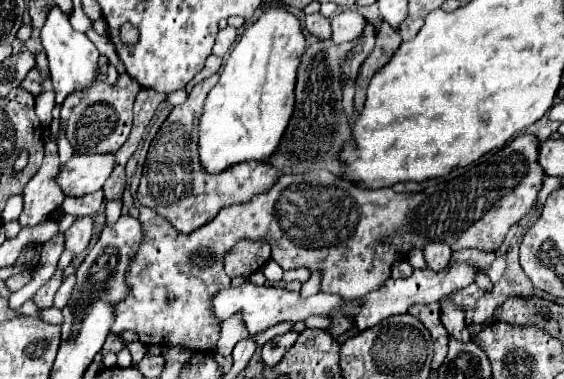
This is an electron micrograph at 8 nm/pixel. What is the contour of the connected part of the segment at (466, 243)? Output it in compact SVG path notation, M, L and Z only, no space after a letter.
M532 134L516 136L510 144L502 146L500 152L496 152L496 154L486 154L484 158L480 158L474 166L470 166L470 168L464 172L464 176L448 178L448 182L444 182L442 188L440 188L436 194L426 194L426 192L418 192L418 194L412 194L412 192L410 192L410 194L404 194L404 192L402 192L402 194L398 194L398 192L394 192L392 188L368 190L368 188L360 188L360 186L352 184L352 182L346 180L346 178L334 176L334 174L328 172L328 170L312 170L312 172L308 172L308 174L282 174L282 176L278 178L276 186L272 186L272 190L268 190L268 192L264 192L264 194L260 194L260 196L256 196L256 198L252 198L248 204L232 204L232 206L222 208L220 214L218 214L212 222L204 224L202 228L198 228L198 230L194 230L194 232L190 232L190 234L178 232L174 226L170 226L170 222L168 222L166 218L162 218L162 216L158 216L154 210L142 206L138 218L140 218L140 222L144 224L146 240L144 240L144 246L140 246L140 250L134 254L132 266L128 268L128 284L132 286L132 294L128 294L128 298L126 298L124 302L120 302L120 306L116 306L116 320L114 320L112 332L114 332L114 334L122 334L124 330L134 330L134 332L140 336L140 342L142 342L142 344L186 346L186 348L200 350L200 352L208 350L208 352L212 354L212 352L216 350L216 344L218 344L218 338L220 338L220 322L218 322L218 318L212 314L212 298L214 298L220 290L224 290L224 288L230 286L230 278L228 278L228 274L224 272L224 252L230 250L240 238L250 238L250 240L256 240L256 238L262 240L262 238L266 238L266 240L270 242L270 246L272 246L272 260L276 260L284 270L292 270L292 268L298 268L298 266L306 266L306 268L310 268L310 270L316 270L316 268L322 270L324 276L322 276L322 288L320 288L320 290L322 290L322 292L330 292L330 294L340 294L340 296L344 296L346 300L362 298L362 296L368 294L370 290L380 288L380 286L390 278L390 266L392 266L392 262L394 262L396 258L404 258L410 250L422 248L422 246L428 244L428 242L446 242L452 250L478 248L478 250L484 250L484 252L496 252L496 250L502 246L502 242L504 242L504 238L506 238L510 226L514 226L516 222L520 222L520 220L532 210L532 206L534 206L536 200L538 200L538 192L540 192L542 182L544 182L544 178L546 178L546 172L544 172L544 168L542 168L540 162L538 162L538 146L540 146L540 142L538 142L538 138L532 136Z

